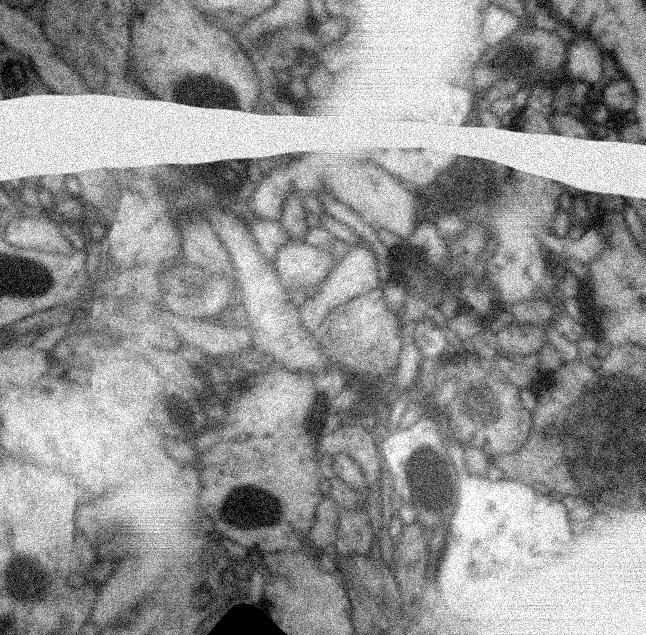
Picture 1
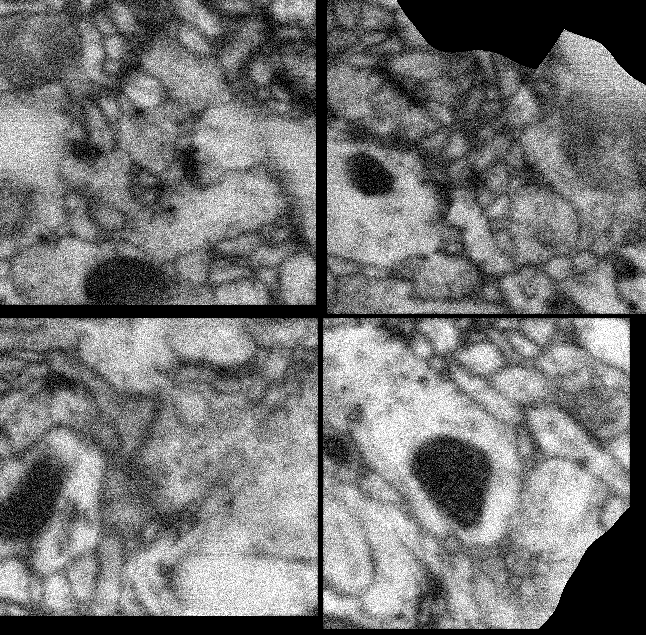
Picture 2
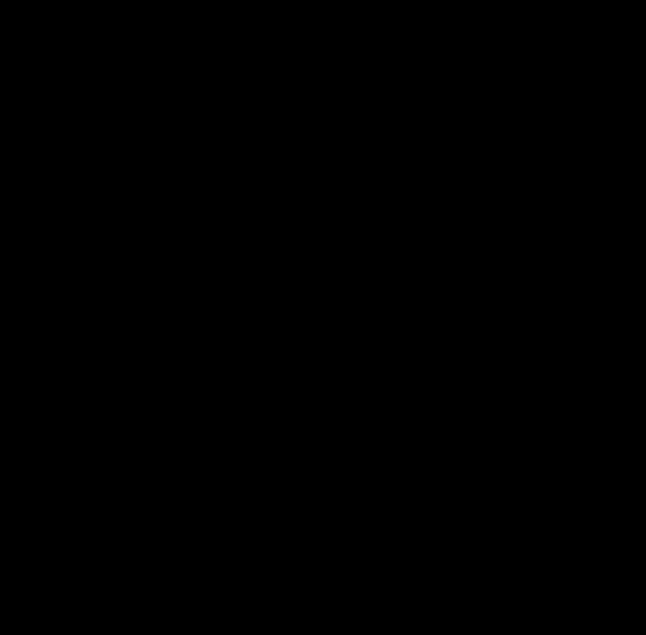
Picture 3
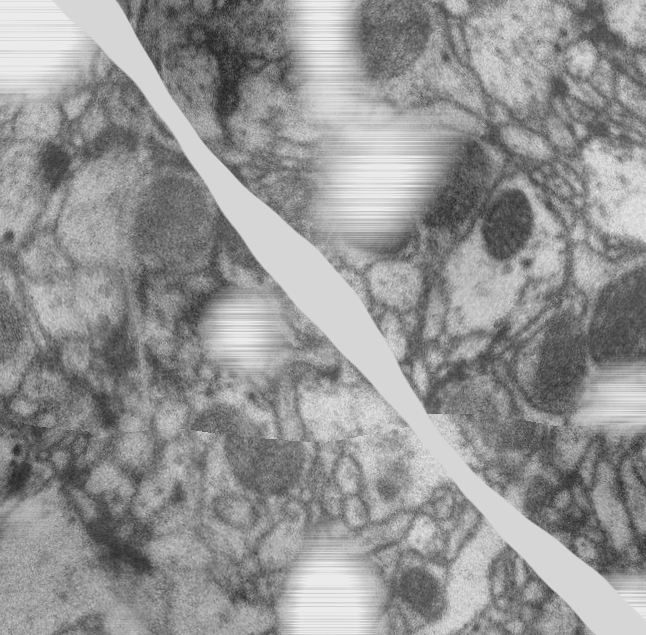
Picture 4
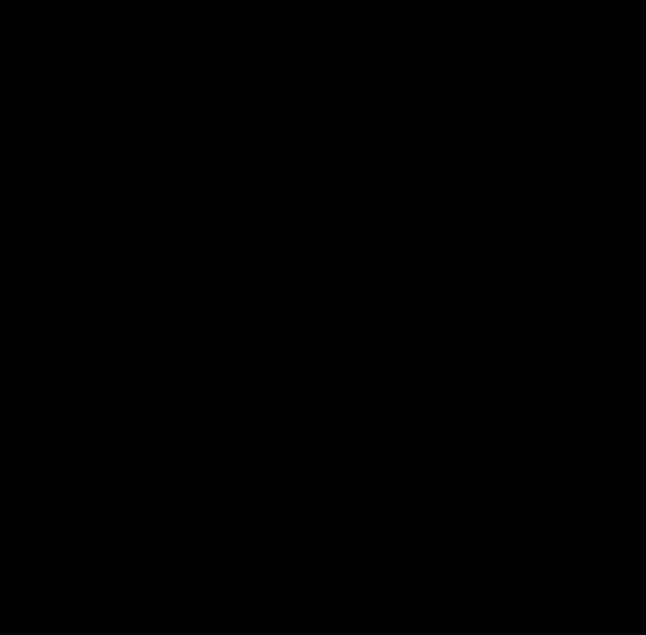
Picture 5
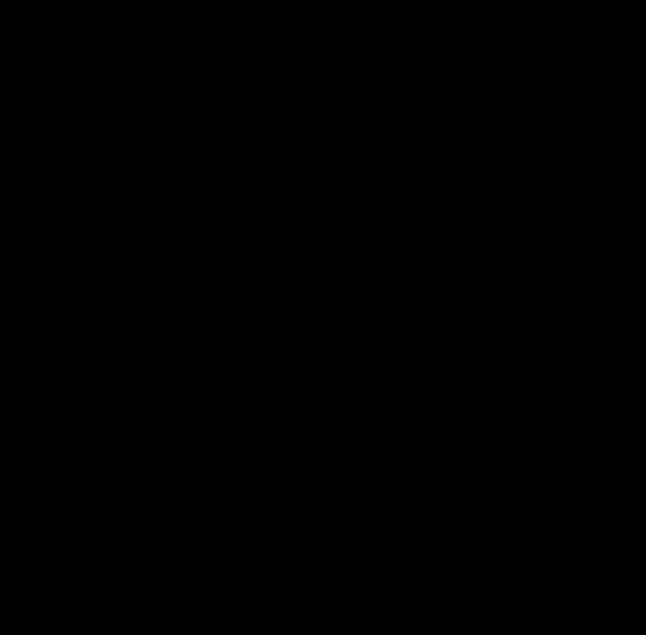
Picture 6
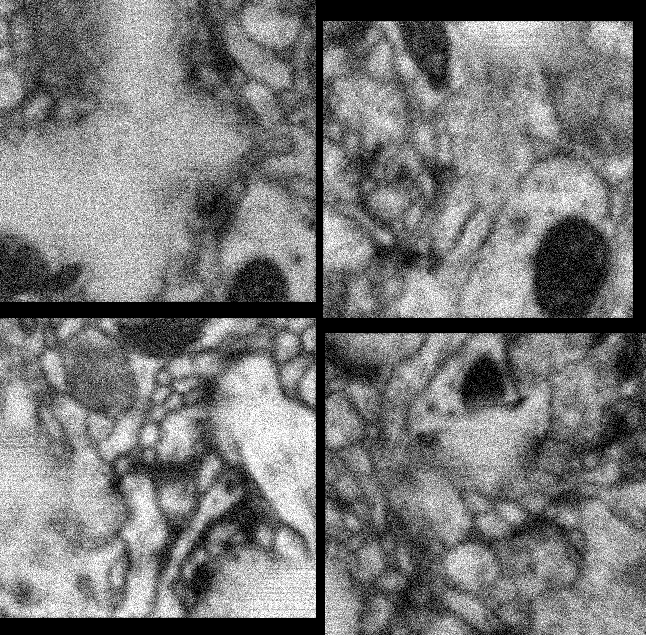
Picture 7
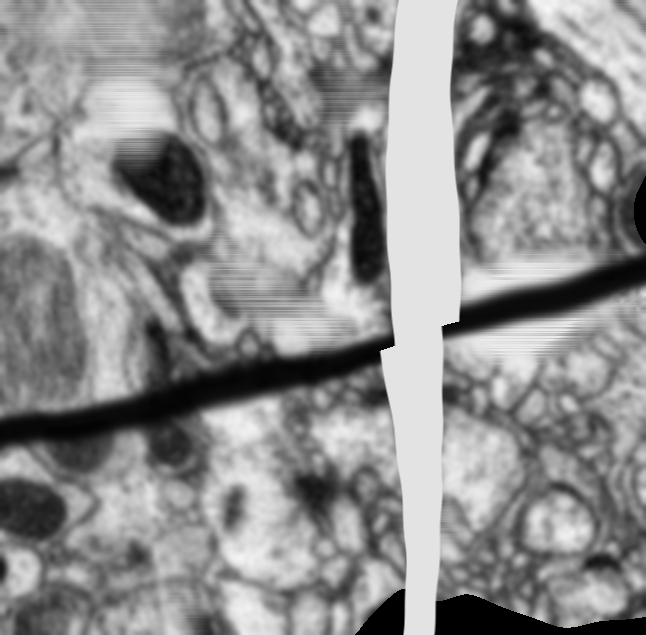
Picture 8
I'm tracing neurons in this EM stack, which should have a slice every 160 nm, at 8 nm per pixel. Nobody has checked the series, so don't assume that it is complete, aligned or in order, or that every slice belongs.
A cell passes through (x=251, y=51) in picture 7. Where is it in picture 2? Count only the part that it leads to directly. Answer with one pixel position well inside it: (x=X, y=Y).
(x=226, y=344)

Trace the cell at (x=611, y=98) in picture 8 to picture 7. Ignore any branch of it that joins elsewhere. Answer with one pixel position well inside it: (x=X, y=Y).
(x=291, y=545)

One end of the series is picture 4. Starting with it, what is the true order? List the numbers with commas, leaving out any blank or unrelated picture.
4, 1, 2, 7, 8

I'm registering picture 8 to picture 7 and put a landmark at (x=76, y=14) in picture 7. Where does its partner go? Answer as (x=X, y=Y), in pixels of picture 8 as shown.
(x=17, y=295)

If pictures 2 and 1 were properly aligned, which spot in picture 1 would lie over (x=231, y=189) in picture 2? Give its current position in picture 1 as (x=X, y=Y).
(x=377, y=184)

